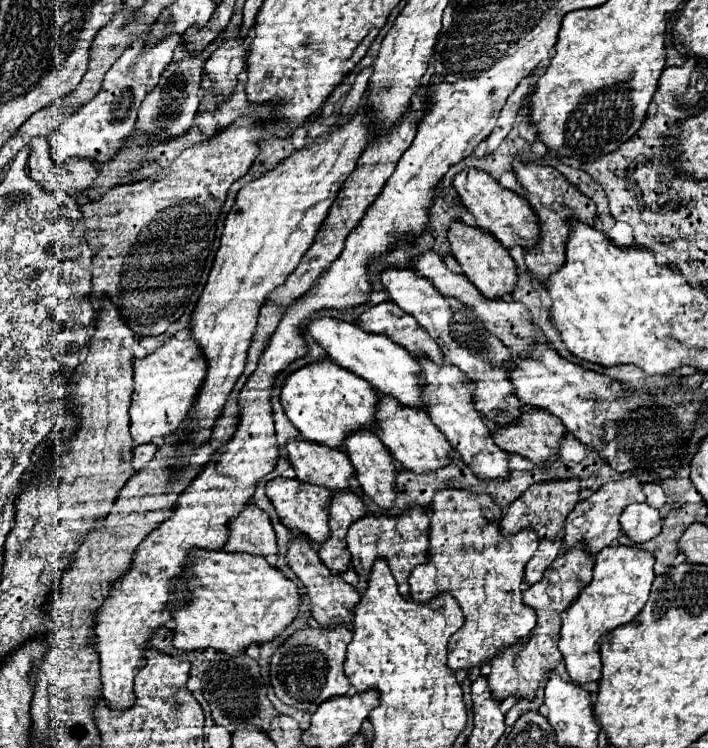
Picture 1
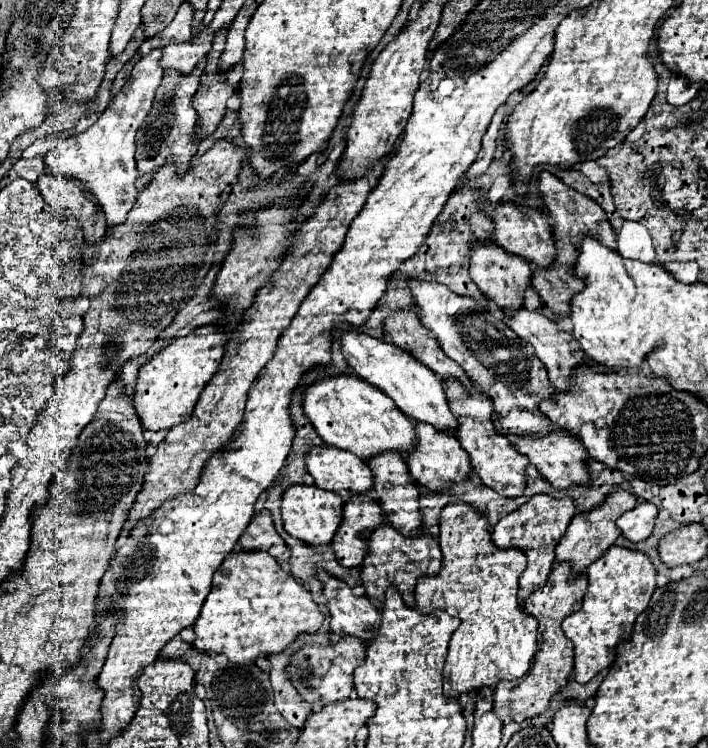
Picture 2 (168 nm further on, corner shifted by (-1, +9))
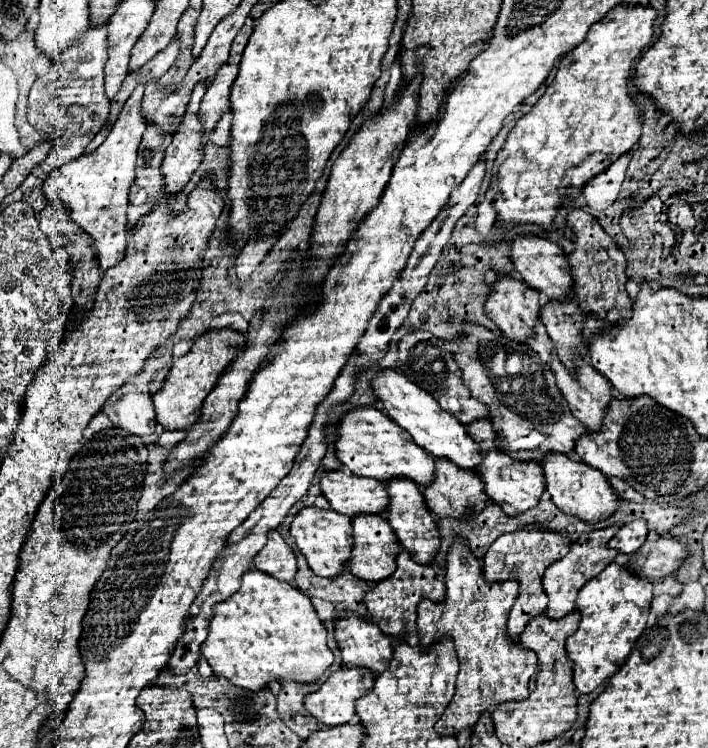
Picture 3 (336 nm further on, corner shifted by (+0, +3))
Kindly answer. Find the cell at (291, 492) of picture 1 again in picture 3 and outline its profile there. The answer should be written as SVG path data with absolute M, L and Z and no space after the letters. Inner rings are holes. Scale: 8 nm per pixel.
M317 507L301 509L291 523L291 537L295 539L299 551L305 555L311 571L319 577L331 577L331 579L339 577L351 559L351 549L353 549L351 519L333 509L329 511Z

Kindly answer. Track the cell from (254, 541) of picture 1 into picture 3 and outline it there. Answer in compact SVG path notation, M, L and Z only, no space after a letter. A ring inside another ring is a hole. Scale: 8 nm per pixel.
M273 531L269 533L265 549L261 549L261 553L257 555L255 567L275 579L291 583L297 573L297 559L293 549L283 541L283 537L277 531Z

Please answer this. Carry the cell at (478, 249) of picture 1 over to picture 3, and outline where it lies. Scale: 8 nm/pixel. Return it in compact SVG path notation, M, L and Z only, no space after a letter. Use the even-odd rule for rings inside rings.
M499 277L493 291L485 303L489 319L511 341L527 343L535 335L533 329L539 321L539 293L513 277Z

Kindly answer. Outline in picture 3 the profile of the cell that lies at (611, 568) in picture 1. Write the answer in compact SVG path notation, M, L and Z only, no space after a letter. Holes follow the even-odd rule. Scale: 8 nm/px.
M611 563L597 577L593 577L577 597L577 611L581 613L579 629L567 641L567 657L573 661L573 683L579 693L591 693L629 657L635 641L645 629L649 607L653 599L653 583L637 577L625 567Z

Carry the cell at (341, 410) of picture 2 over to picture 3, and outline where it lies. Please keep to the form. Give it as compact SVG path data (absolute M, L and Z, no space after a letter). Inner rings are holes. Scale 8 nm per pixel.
M375 407L353 409L339 425L339 437L335 441L339 461L359 477L373 477L389 483L391 479L409 479L419 487L427 487L435 479L435 459L413 443L407 431L393 423Z

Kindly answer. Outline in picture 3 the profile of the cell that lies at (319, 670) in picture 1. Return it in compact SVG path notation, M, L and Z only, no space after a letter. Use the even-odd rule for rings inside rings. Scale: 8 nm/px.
M339 669L319 691L307 695L305 709L323 725L337 727L353 719L355 701L367 695L375 685L375 675L369 669Z

